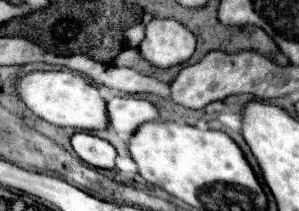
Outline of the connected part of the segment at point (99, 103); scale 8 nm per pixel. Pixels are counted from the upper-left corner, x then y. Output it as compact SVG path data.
M67 70L29 72L27 76L17 80L17 92L33 114L37 114L39 118L55 126L71 126L77 130L107 130L109 128L105 98L97 90L97 86L89 84L83 76L77 76L73 72L67 72Z

